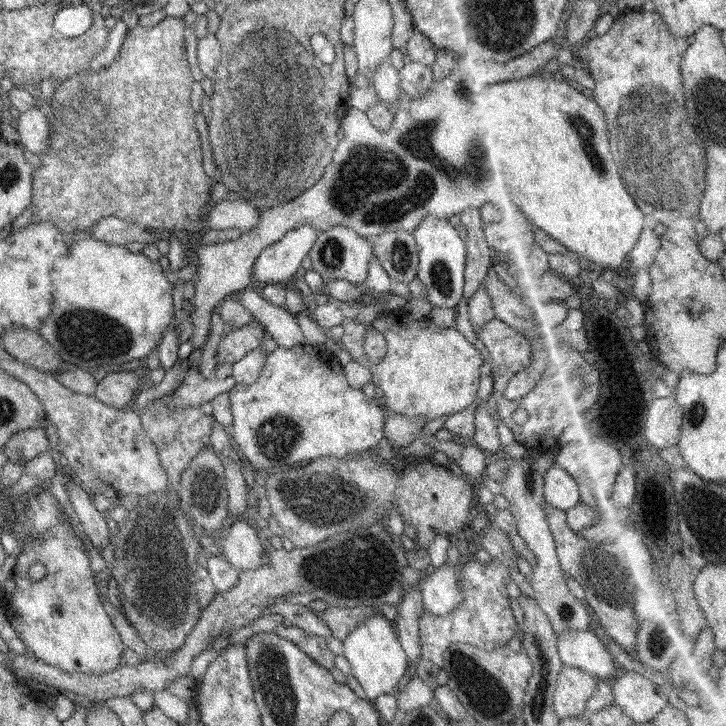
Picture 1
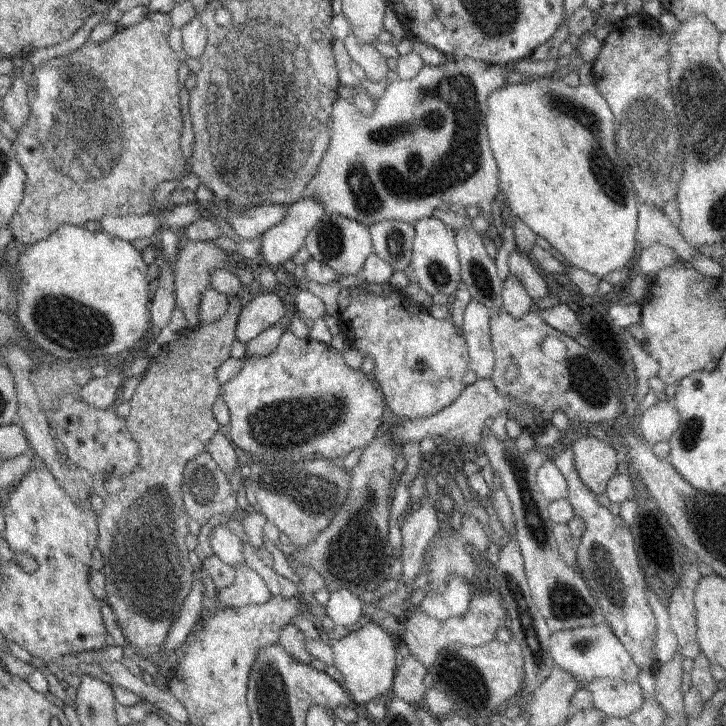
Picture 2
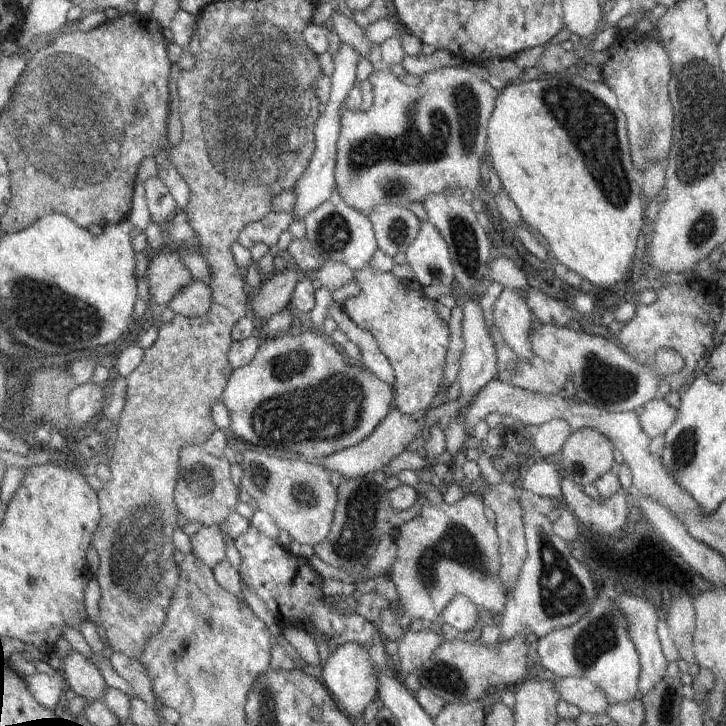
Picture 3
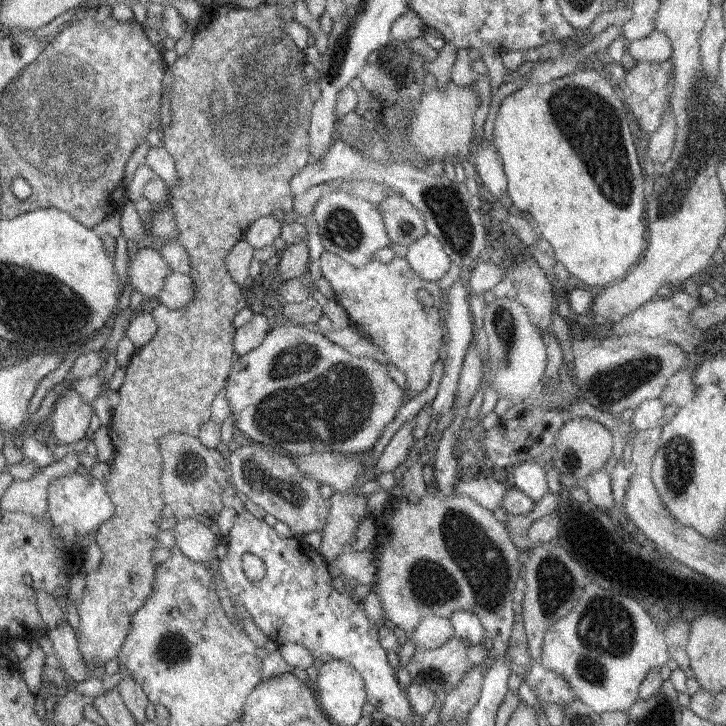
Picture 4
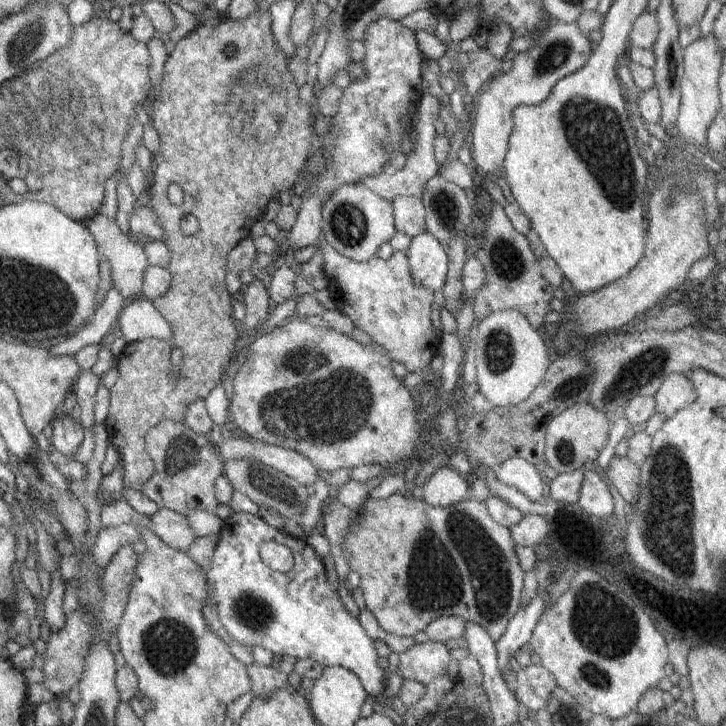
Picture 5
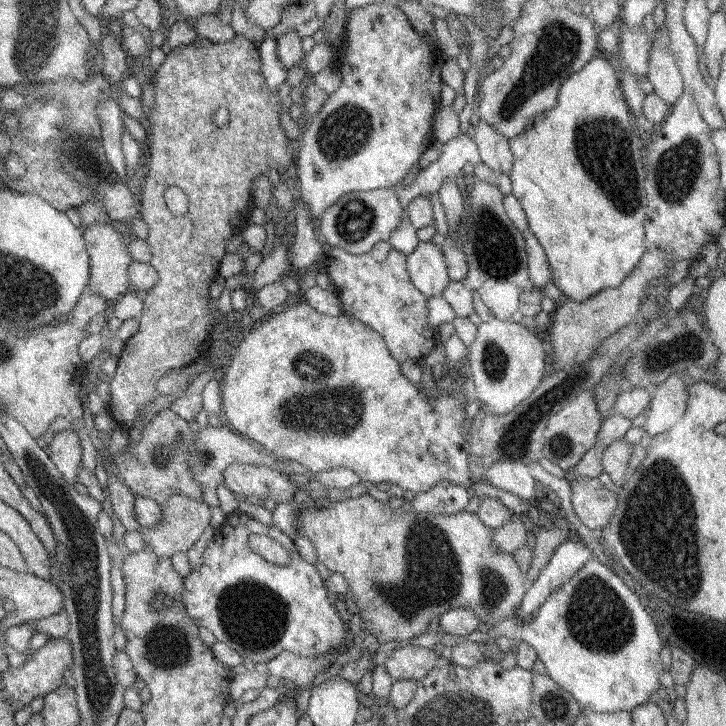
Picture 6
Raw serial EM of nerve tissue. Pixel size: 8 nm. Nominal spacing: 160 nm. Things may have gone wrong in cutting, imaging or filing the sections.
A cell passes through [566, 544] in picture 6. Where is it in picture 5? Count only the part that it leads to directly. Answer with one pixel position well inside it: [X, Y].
[522, 625]

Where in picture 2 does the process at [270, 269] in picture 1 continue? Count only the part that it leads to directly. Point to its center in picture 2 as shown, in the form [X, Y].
[279, 245]

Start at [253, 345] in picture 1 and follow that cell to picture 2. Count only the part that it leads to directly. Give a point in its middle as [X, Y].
[266, 311]

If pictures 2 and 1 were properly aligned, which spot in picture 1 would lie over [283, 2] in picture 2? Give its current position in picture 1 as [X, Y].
[285, 6]

